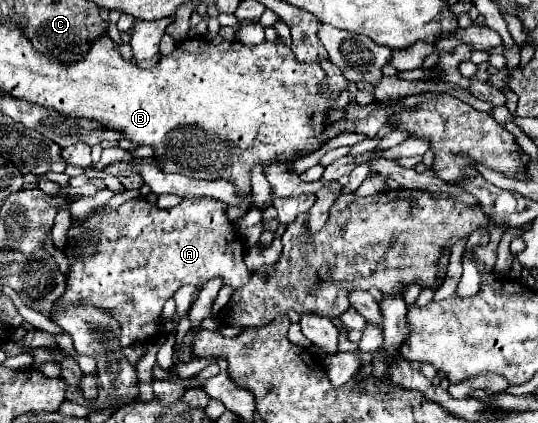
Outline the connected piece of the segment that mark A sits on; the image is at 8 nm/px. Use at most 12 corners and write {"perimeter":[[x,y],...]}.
{"perimeter":[[145,198],[97,210],[69,240],[69,306],[157,332],[183,284],[251,274],[227,202]]}

